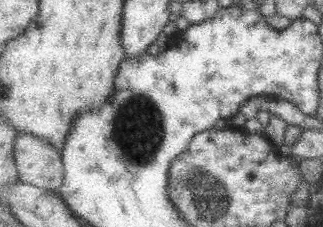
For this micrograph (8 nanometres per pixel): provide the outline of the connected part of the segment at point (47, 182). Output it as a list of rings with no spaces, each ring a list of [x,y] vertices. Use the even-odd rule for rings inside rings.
[[[21,133],[16,141],[21,180],[48,190],[61,190],[67,178],[63,150],[48,140]]]

